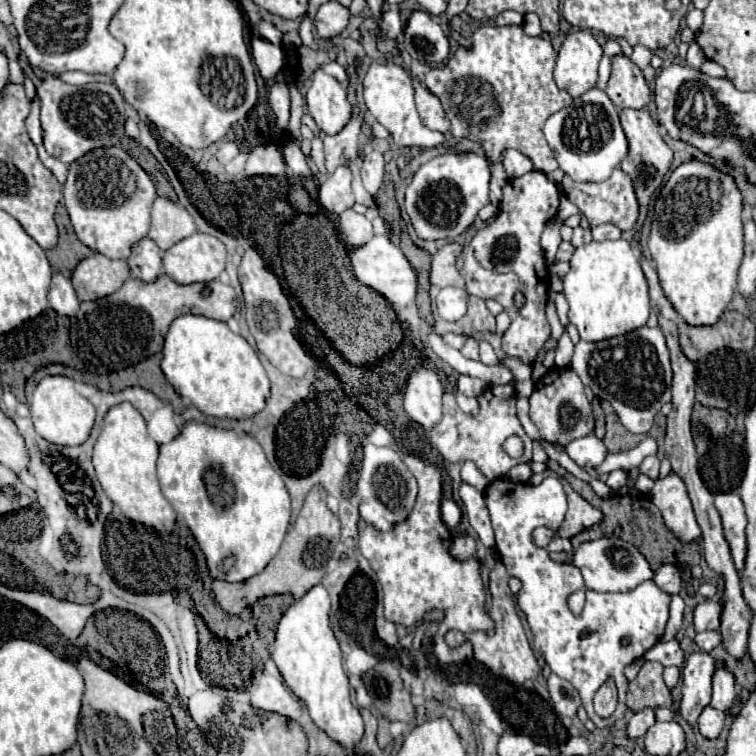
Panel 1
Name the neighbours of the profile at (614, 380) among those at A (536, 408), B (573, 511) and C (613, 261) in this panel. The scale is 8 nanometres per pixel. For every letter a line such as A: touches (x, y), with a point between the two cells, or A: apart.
A: touches (577, 375)
B: apart
C: touches (613, 336)

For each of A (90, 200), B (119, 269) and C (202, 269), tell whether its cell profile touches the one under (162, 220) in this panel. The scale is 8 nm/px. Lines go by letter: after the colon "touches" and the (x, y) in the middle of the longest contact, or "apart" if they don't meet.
A: touches (150, 215)
B: apart
C: touches (179, 240)

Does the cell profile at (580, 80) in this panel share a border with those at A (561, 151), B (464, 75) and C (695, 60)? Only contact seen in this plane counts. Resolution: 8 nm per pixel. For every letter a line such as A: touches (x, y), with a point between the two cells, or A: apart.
A: touches (584, 92)
B: touches (555, 81)
C: apart

